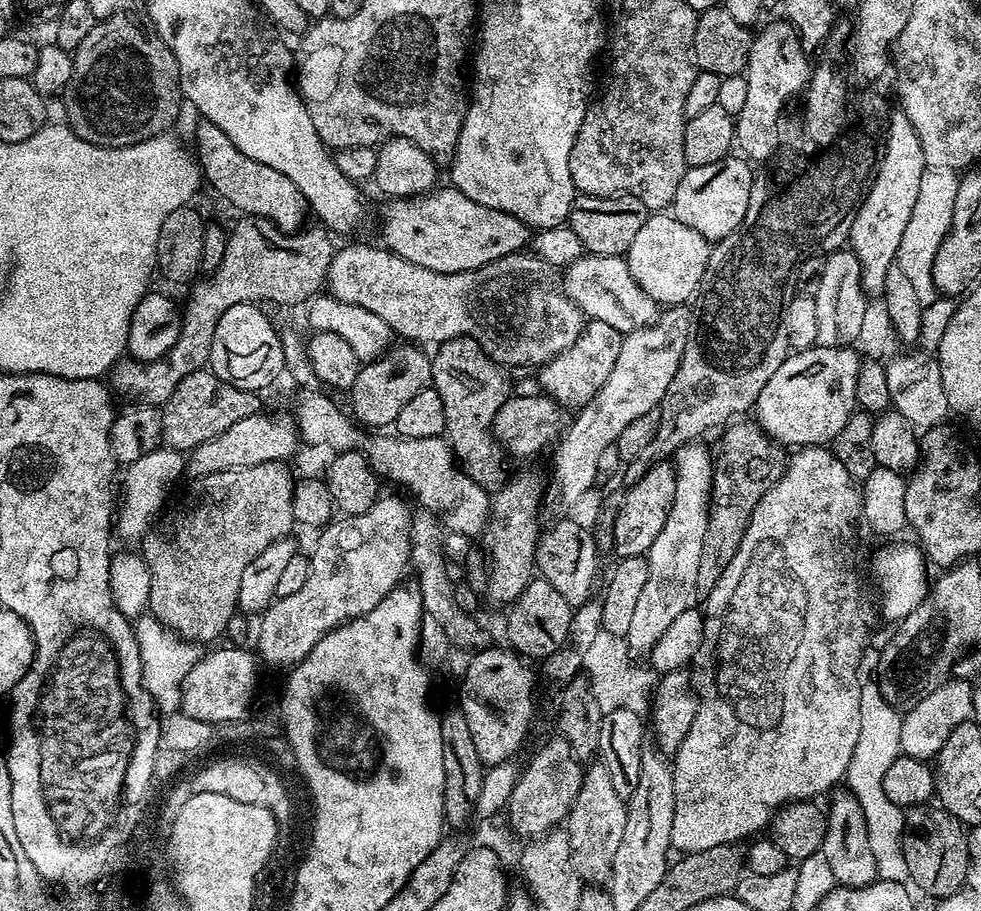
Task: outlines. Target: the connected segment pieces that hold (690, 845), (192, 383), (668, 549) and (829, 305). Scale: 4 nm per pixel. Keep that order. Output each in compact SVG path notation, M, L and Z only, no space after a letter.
M804 446L793 452L796 453L793 456L791 453L778 482L774 482L774 486L762 494L762 502L754 506L754 514L750 518L750 526L746 526L742 546L738 546L718 582L707 593L708 612L706 608L703 613L704 637L690 661L690 679L698 693L700 705L686 738L682 738L682 746L678 746L671 761L676 799L671 847L680 854L735 844L743 841L743 836L755 837L759 828L769 827L777 808L791 804L794 800L820 798L816 796L835 789L845 777L854 745L858 741L861 681L859 662L866 641L864 616L860 613L860 576L856 573L856 527L862 524L865 497L857 481L853 480L831 447Z
M201 370L194 374L186 374L182 382L170 394L170 398L159 409L160 438L165 448L173 448L175 452L187 454L202 442L218 438L234 422L242 422L242 418L250 418L261 411L261 397L255 392L247 392L225 380L219 380L211 370Z
M693 442L681 446L674 455L674 469L676 473L676 481L674 482L674 498L672 505L668 510L668 517L665 525L658 533L658 538L654 538L654 542L650 546L650 550L646 553L649 564L649 578L646 579L646 586L639 595L638 602L635 603L634 618L631 619L628 635L632 640L628 643L629 650L633 657L647 657L653 646L658 642L658 638L662 638L662 634L666 632L670 626L670 622L674 622L674 618L678 618L678 614L682 614L686 609L693 607L692 600L698 595L696 583L698 582L698 562L702 558L702 546L706 542L706 532L708 530L709 509L712 503L712 466L714 463L713 453L708 452L704 442Z
M836 250L824 260L820 280L814 287L818 310L816 344L821 348L847 348L855 345L865 317L869 297L860 281L860 263L851 250Z

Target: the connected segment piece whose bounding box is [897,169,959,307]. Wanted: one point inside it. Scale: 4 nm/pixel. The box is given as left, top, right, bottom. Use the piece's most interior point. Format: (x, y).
(933, 211)

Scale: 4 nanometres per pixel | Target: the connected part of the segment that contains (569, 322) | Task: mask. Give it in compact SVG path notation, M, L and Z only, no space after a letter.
M348 244L340 253L337 251L332 257L332 265L328 267L326 288L342 302L350 302L370 310L370 314L378 314L378 318L382 318L382 322L389 324L393 333L405 341L439 346L459 336L473 336L497 364L524 368L527 364L541 366L554 359L560 352L566 351L585 328L586 317L579 306L559 287L556 289L552 285L553 273L535 254L529 255L528 264L520 269L487 264L485 268L475 268L472 272L435 272L404 260L395 252L389 252L387 247L379 247Z

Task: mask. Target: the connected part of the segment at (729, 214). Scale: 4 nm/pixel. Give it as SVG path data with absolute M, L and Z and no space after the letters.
M729 154L718 162L710 162L710 166L688 168L682 182L678 182L678 194L674 194L670 205L671 215L682 222L682 226L698 230L698 234L702 234L702 238L709 242L724 240L732 235L735 237L741 231L740 223L744 219L745 223L750 216L748 207L752 204L751 167L753 165L747 159Z

